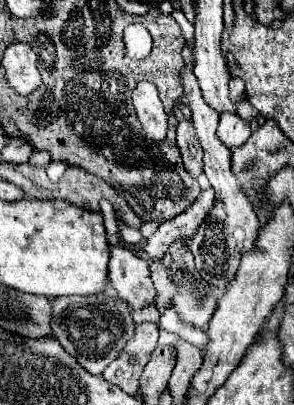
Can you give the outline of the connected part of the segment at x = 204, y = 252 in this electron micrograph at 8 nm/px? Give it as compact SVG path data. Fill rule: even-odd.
M184 65L180 69L180 81L184 89L182 105L188 105L188 109L192 111L192 123L204 149L204 173L218 195L218 203L214 203L214 207L210 209L210 215L206 215L206 219L202 221L202 227L198 227L198 233L190 243L190 251L194 255L194 263L200 277L204 277L210 285L220 287L224 291L228 287L228 281L234 279L242 255L246 251L252 251L254 239L258 239L260 221L256 217L254 207L250 207L250 203L242 199L242 191L238 191L238 179L234 179L230 160L231 151L222 145L222 141L216 135L219 114L202 99L202 91L194 89L198 87L198 79L192 73L190 65Z

